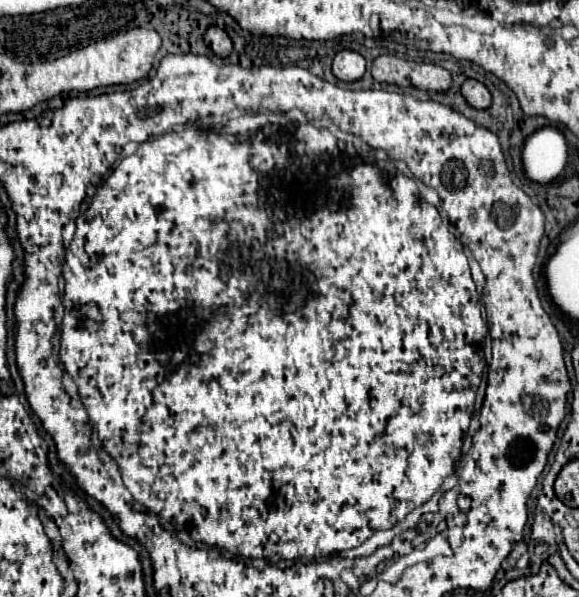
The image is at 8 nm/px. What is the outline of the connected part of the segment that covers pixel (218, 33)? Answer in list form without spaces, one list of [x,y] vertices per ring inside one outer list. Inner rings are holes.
[[[210,26],[206,36],[204,36],[208,48],[220,56],[220,58],[228,58],[232,54],[232,40],[228,38],[228,34],[222,30],[222,28],[216,28],[216,26]]]

